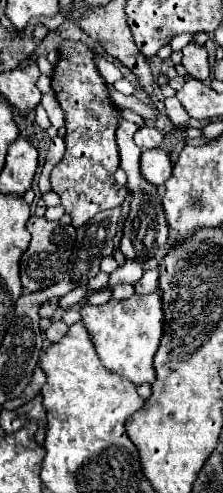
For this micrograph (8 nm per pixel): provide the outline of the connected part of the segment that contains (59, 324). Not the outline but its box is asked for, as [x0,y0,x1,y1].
[44,319,68,343]

